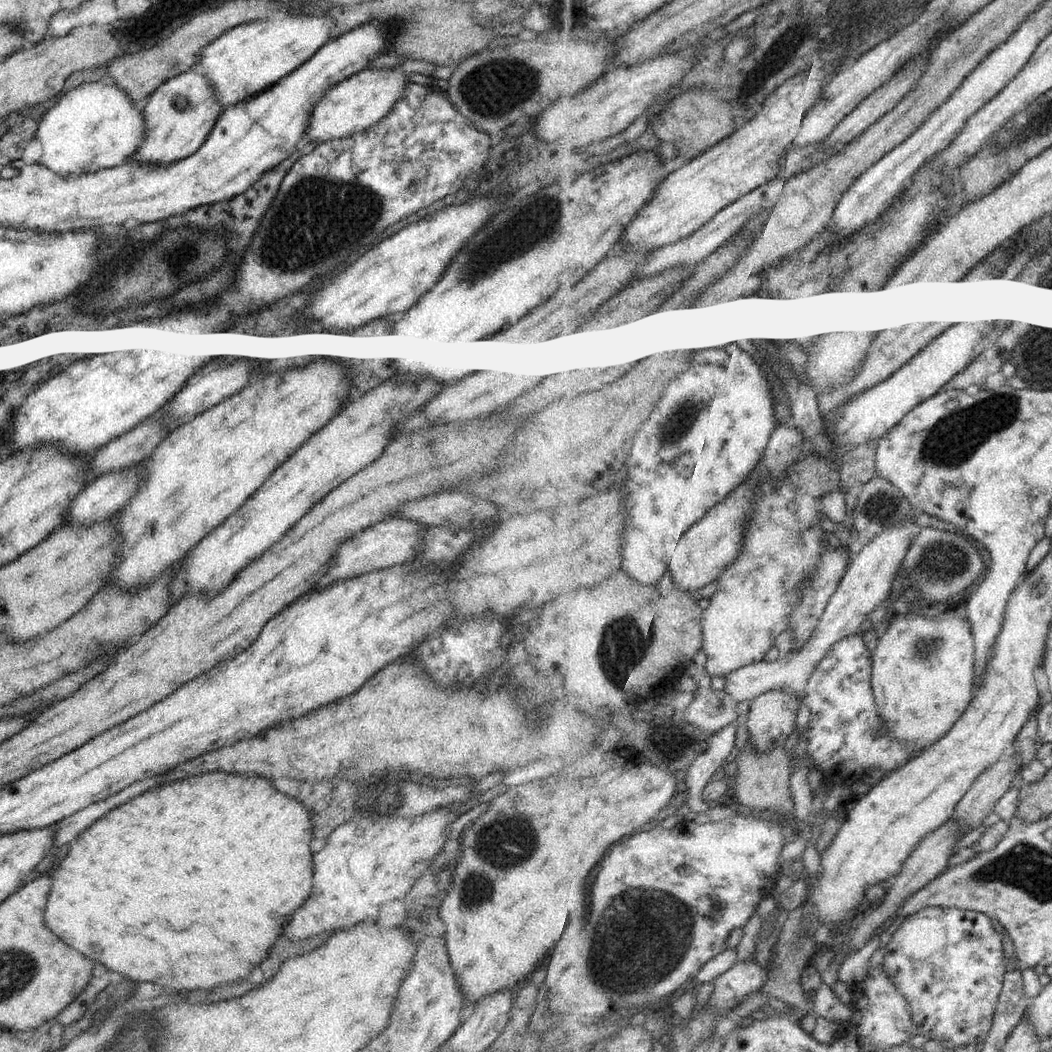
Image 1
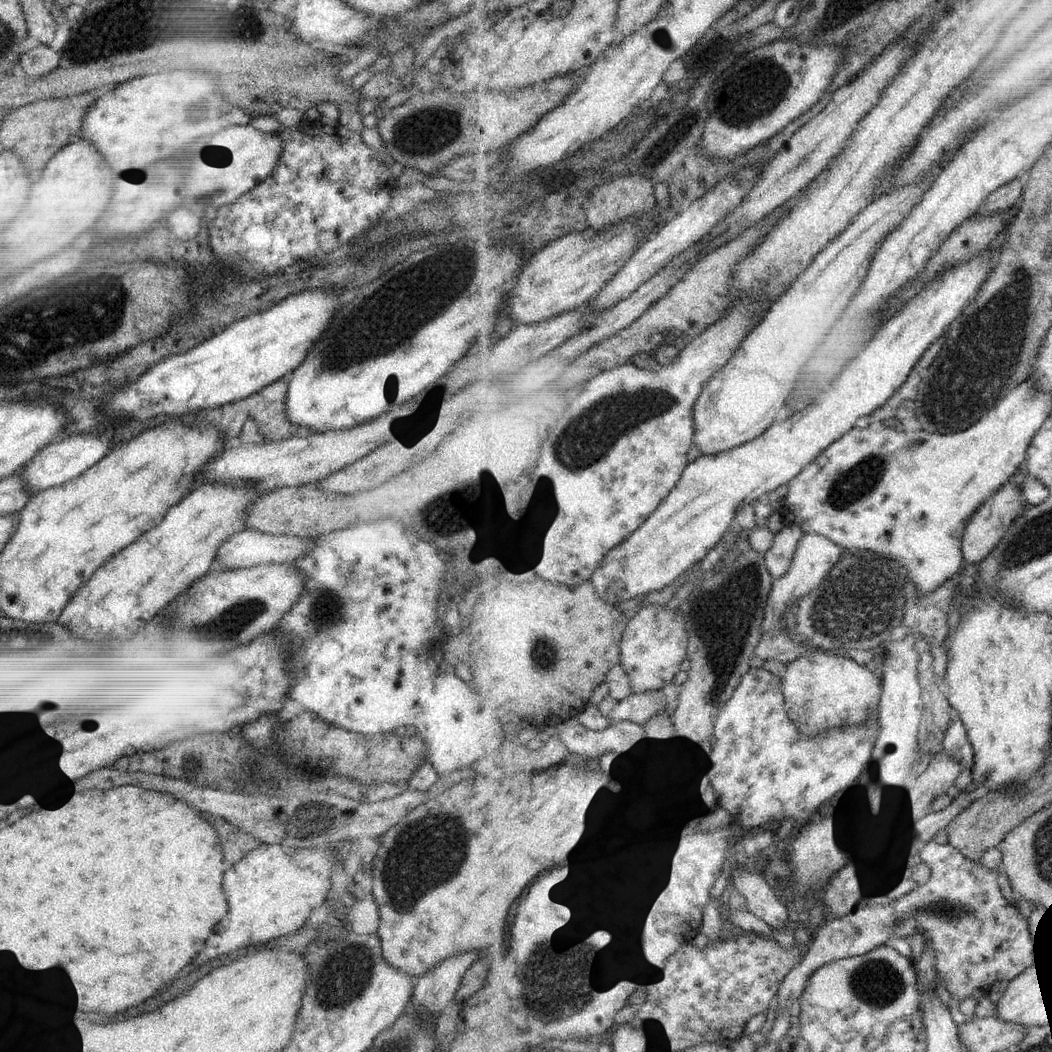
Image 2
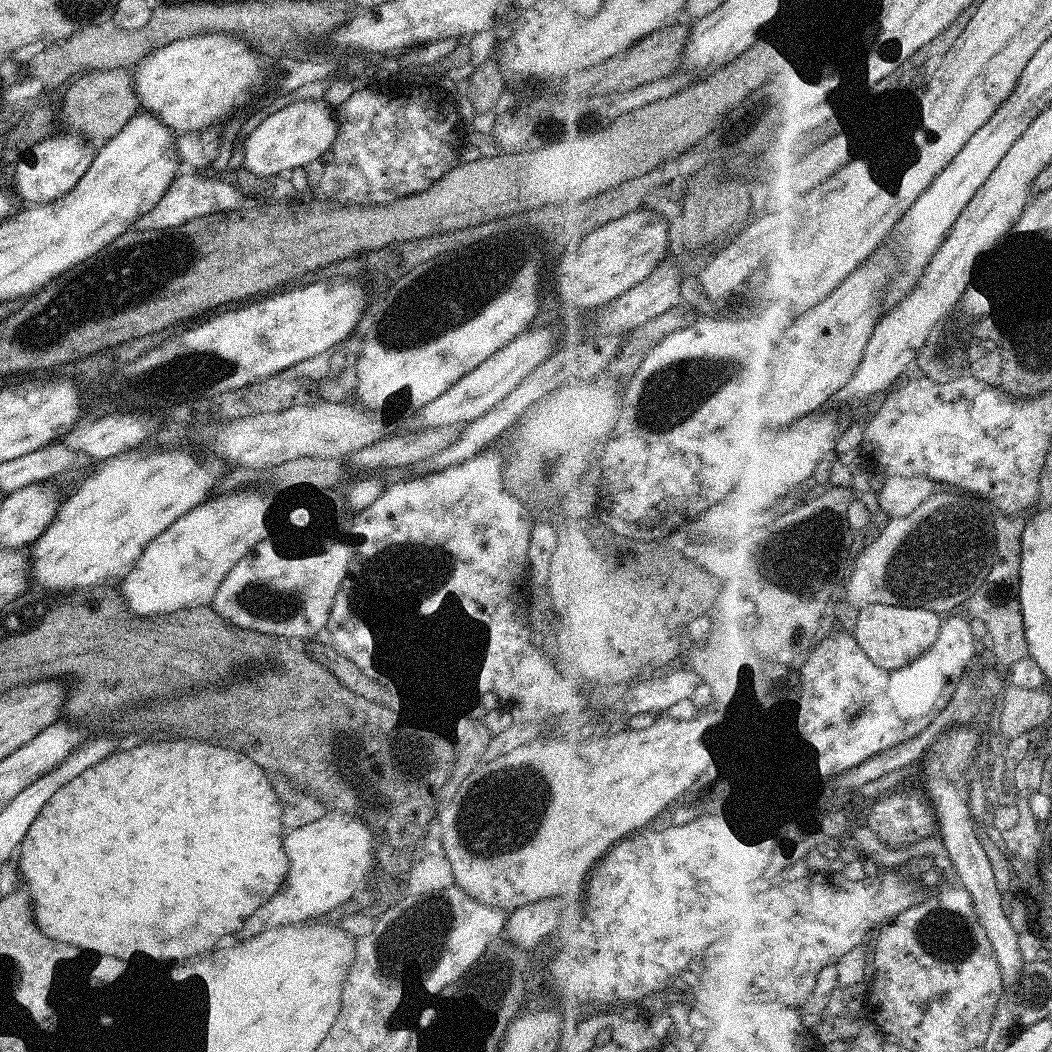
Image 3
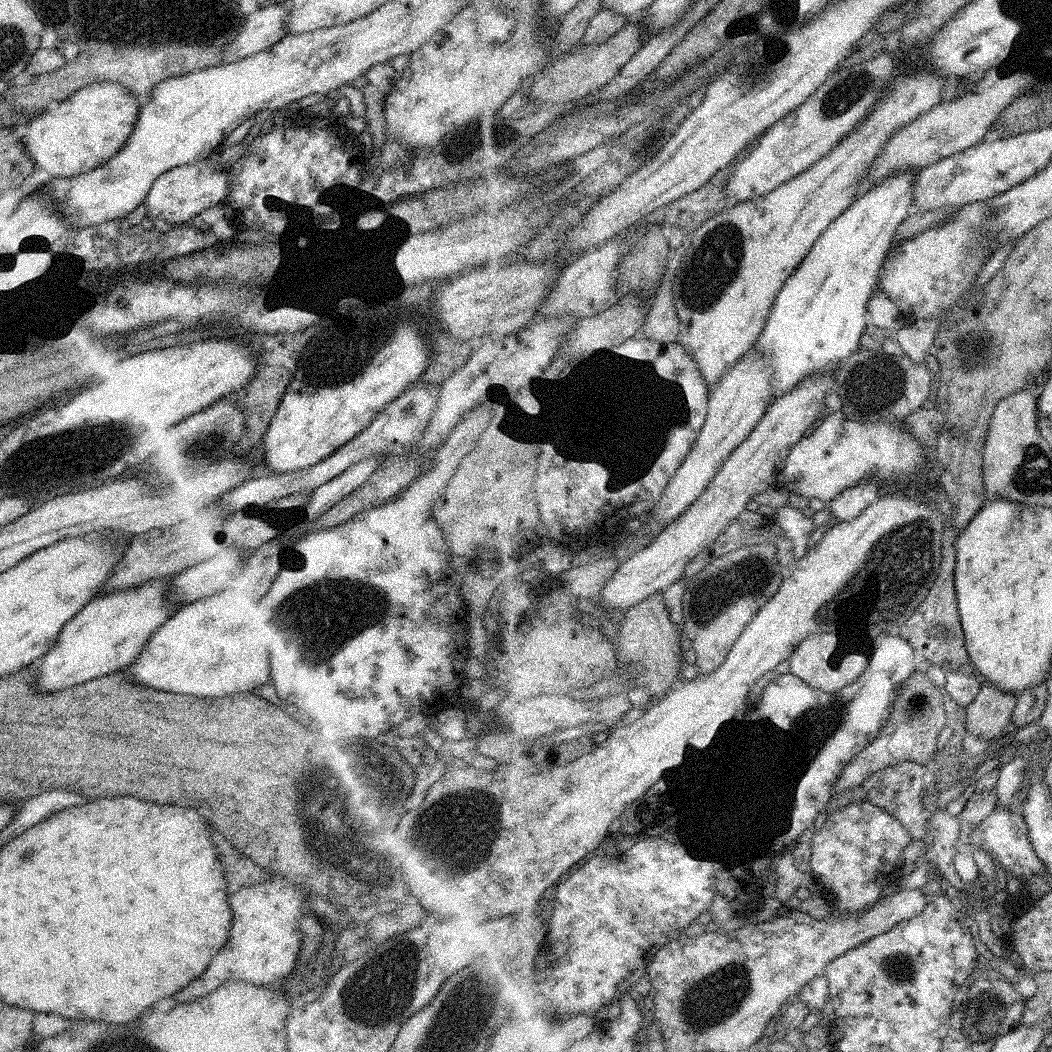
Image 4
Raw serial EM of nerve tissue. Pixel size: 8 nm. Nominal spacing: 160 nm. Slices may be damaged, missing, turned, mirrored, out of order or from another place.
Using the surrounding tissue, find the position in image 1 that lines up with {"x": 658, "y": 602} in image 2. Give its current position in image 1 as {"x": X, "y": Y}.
{"x": 745, "y": 575}

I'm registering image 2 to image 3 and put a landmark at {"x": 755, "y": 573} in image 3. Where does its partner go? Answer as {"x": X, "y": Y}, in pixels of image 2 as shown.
{"x": 676, "y": 627}

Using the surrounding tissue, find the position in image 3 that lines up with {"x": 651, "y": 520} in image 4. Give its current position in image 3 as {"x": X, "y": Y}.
{"x": 717, "y": 502}

